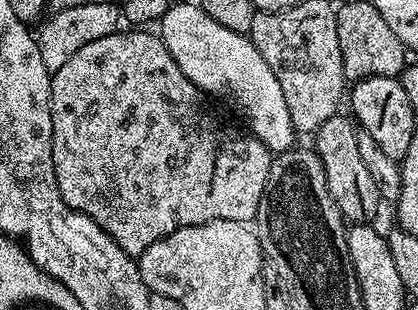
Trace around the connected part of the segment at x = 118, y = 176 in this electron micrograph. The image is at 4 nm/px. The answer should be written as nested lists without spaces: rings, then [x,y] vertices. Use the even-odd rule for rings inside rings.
[[[117,29],[112,35],[99,37],[83,45],[74,53],[74,57],[55,71],[52,75],[52,152],[54,153],[54,177],[62,193],[62,201],[83,215],[89,215],[110,238],[123,249],[127,255],[139,257],[143,251],[150,249],[154,241],[172,235],[183,227],[202,225],[219,219],[229,219],[239,223],[255,220],[262,193],[266,189],[266,177],[270,177],[270,165],[274,155],[267,145],[258,141],[255,135],[247,130],[235,131],[227,127],[210,108],[207,107],[204,92],[178,69],[178,61],[170,57],[170,49],[159,34],[151,35],[148,29]]]

